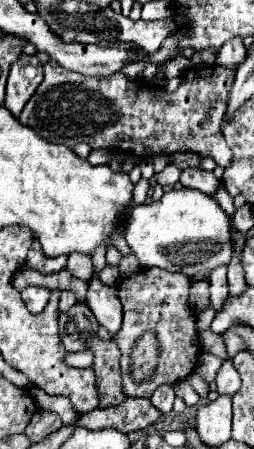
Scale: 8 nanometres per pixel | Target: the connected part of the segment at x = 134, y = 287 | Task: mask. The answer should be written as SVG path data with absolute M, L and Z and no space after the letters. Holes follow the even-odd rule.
M158 267L138 271L120 281L118 297L124 307L124 323L116 335L116 343L122 351L122 389L128 397L150 397L160 385L174 385L192 373L200 353L200 339L196 333L196 315L188 303L188 289L190 279L186 275L162 271ZM146 331L156 333L158 365L148 383L136 383L130 375L130 355L136 347L136 341L140 341L140 335Z

